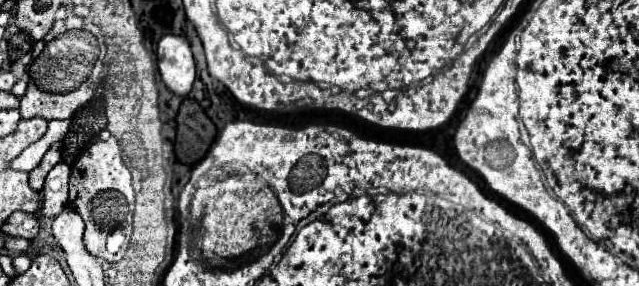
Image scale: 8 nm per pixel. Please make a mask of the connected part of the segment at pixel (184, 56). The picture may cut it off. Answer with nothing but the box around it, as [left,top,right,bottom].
[158,35,196,95]

